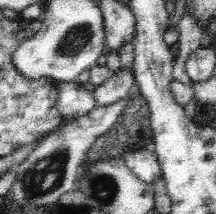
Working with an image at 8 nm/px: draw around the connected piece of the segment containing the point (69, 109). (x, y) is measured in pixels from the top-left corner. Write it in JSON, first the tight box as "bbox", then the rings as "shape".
{"bbox":[56,81,95,121],"shape":[[[63,81],[57,85],[59,94],[56,107],[65,121],[91,112],[95,107],[94,93],[79,88],[76,81]]]}

